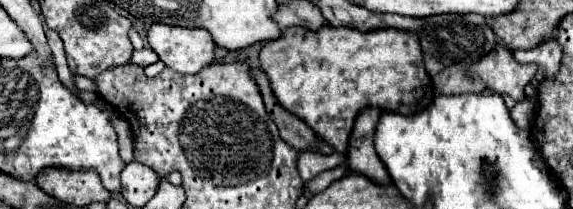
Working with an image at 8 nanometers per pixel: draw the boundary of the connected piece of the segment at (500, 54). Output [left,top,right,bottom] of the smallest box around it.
[470,45,536,101]

